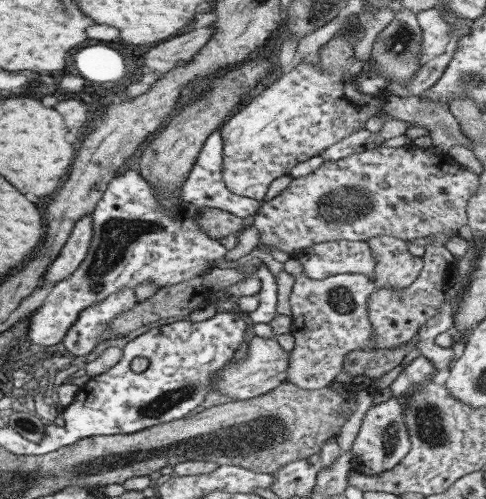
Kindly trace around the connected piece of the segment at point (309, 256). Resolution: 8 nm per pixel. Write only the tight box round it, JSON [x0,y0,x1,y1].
[292,240,376,280]

